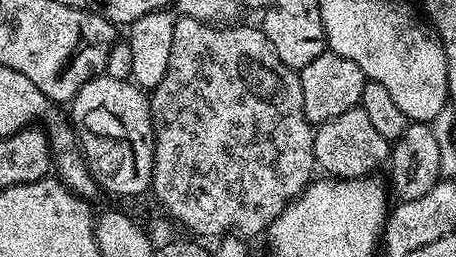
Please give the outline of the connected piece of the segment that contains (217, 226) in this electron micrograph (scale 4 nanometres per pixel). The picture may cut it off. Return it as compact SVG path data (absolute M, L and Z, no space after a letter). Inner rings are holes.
M179 16L172 31L168 71L149 94L154 124L152 194L184 228L199 233L194 234L199 238L237 234L251 239L257 233L265 234L316 173L315 126L304 115L304 91L298 73L276 55L261 28L237 25L219 27Z

